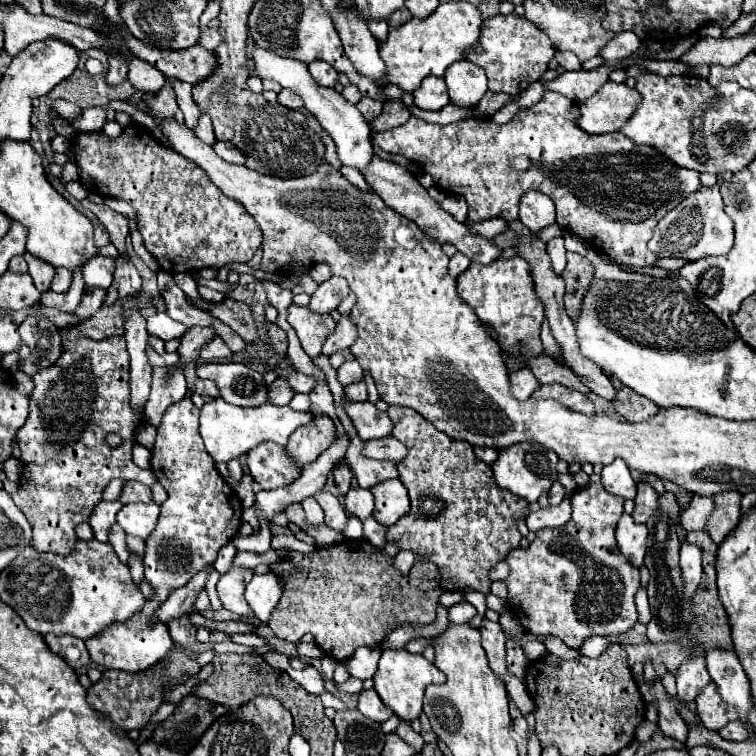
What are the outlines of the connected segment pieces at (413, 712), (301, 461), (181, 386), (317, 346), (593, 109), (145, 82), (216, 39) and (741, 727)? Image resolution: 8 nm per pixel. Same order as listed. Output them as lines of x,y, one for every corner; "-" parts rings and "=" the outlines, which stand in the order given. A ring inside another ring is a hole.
383,650
379,658
379,668
373,680
375,680
375,690
383,700
383,704
391,708
401,720
411,722
411,720
417,720
423,710
425,688
429,684
443,684
445,674
435,664
425,660
421,654
411,654
407,650
=
313,414
313,424
307,424
305,428
297,428
297,432
293,432
287,442
287,452
297,460
297,466
303,468
335,440
335,434
335,422
329,416
=
157,366
153,370
153,382
151,382
151,394
149,400
145,402
143,414
149,424
157,426
165,414
165,410
179,402
187,394
187,380
183,370
171,372
167,366
=
297,304
289,306
287,322
295,328
305,354
311,358
317,358
321,354
323,342
335,328
335,320
331,314
309,312
307,306
297,306
=
605,82
591,98
579,104
579,128
587,134
617,132
637,108
641,96
635,88
617,82
=
141,58
129,60
127,78
135,88
151,90
151,92
159,92
161,86
165,84
165,80
167,80
163,72
157,72
157,68
153,68
149,62
145,62
=
209,28
207,32
201,34
199,44
201,44
201,46
215,46
215,48
217,48
217,46
221,44
221,32
219,32
217,28
=
735,720
735,722
729,722
725,728
721,728
719,730
719,734
721,734
721,738
725,738
725,740
735,740
735,742
741,742
741,740
747,740
747,726
743,724
743,722
739,722
739,720

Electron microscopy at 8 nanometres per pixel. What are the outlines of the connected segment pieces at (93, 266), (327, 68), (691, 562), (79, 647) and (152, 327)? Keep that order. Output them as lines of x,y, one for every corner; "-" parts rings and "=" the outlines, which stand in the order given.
95,256
89,260
83,268
83,278
87,288
103,288
107,290
109,284
113,282
113,272
115,272
115,262
105,256
=
321,60
309,64
309,72
319,86
331,86
333,88
337,82
337,70
331,64
325,64
=
685,542
681,546
681,570
683,570
683,580
685,580
685,596
693,596
701,574
703,574
703,552
697,544
=
43,636
49,650
59,654
71,668
81,668
89,664
89,652
85,648
85,642
75,636
=
153,312
147,318
147,332
151,336
157,336
161,340
173,340
173,338
181,338
187,332
185,324
179,324
175,320
171,320
165,312

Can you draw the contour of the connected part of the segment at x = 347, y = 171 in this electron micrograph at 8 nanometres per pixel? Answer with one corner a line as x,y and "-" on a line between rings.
343,166
343,168
341,168
341,174
343,174
353,186
357,186
357,188
365,188
367,192
373,192
373,188
369,188
369,184
365,184
365,178
361,176
361,172
357,172
357,170
349,168
349,166

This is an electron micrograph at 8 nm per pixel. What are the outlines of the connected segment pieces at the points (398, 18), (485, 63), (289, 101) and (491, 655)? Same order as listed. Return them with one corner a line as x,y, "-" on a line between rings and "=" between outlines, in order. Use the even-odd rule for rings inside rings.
401,8
401,10
397,10
397,12
387,20
387,24
389,24
389,28
397,28
397,26
409,22
409,20
411,20
411,12
409,12
407,8
=
499,14
483,22
479,44
477,48
467,52
467,60
471,60
473,64
485,70
491,92
505,92
517,96
547,72
553,54
555,48
551,40
533,22
519,18
517,14
509,14
509,16
=
283,88
283,90
279,92
279,102
281,102
283,106
287,106
287,108
301,108
301,106
303,106
303,100
301,100
295,92
289,92
287,88
=
483,618
483,626
479,628
479,632
483,636
483,648
487,652
491,670
497,674
501,682
505,682
505,676
509,670
505,664
505,634
501,624

